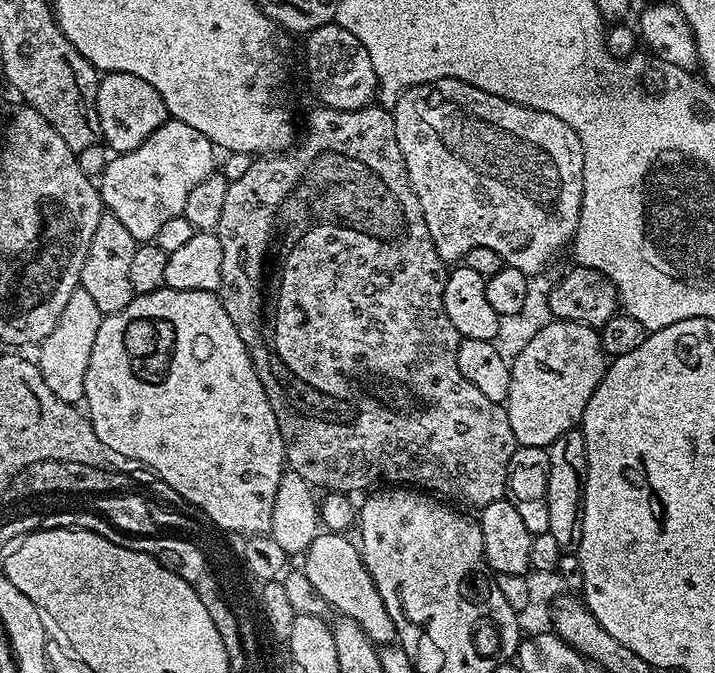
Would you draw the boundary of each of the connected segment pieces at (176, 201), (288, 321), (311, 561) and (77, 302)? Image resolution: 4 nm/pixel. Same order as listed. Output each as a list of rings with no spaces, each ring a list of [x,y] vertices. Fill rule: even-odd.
[[[169,118],[142,146],[111,157],[113,160],[105,166],[100,180],[98,176],[100,198],[110,215],[118,218],[137,242],[155,241],[158,229],[165,222],[184,215],[190,190],[213,175],[212,167],[218,164],[216,155],[217,149],[206,134],[198,134],[194,126]]]
[[[316,106],[316,109],[309,114],[304,128],[302,124],[302,135],[295,146],[283,152],[264,154],[259,158],[253,159],[252,165],[246,171],[246,174],[238,181],[229,183],[226,190],[226,203],[222,205],[220,225],[215,230],[216,235],[220,237],[222,242],[222,282],[220,283],[218,295],[222,306],[226,310],[226,314],[230,314],[230,322],[234,322],[234,330],[238,330],[238,338],[242,338],[242,342],[248,348],[254,370],[262,382],[262,390],[266,390],[266,398],[270,402],[270,410],[274,410],[274,418],[278,418],[278,430],[282,434],[284,458],[287,467],[296,474],[300,474],[313,489],[320,490],[320,488],[324,488],[323,490],[328,492],[353,494],[352,492],[361,491],[360,493],[363,493],[365,490],[372,490],[377,486],[407,486],[413,490],[423,490],[437,498],[443,498],[447,503],[459,506],[461,509],[472,510],[468,508],[473,508],[473,510],[479,510],[490,506],[490,502],[505,499],[508,482],[508,463],[512,457],[512,452],[518,445],[514,438],[514,430],[510,430],[510,418],[508,417],[507,407],[498,402],[490,402],[490,398],[486,398],[486,394],[482,394],[474,386],[470,386],[470,382],[466,382],[462,378],[462,370],[458,370],[458,346],[462,338],[458,334],[458,330],[454,330],[454,322],[450,322],[450,318],[446,318],[446,310],[442,302],[446,264],[445,261],[441,260],[438,250],[430,238],[430,230],[426,230],[426,218],[418,211],[420,203],[414,194],[411,182],[408,180],[406,162],[402,158],[402,150],[396,141],[396,120],[387,107],[376,107],[369,106],[367,108],[359,108],[358,110],[334,110],[333,108]],[[348,276],[356,276],[356,285],[352,288],[352,301],[349,304]]]
[[[321,531],[303,553],[304,576],[308,584],[328,604],[333,604],[335,611],[342,616],[349,616],[357,621],[360,628],[376,646],[391,645],[396,640],[396,627],[386,614],[386,606],[376,589],[376,583],[366,570],[360,549],[348,541],[347,535],[339,532]]]
[[[76,288],[74,294],[71,295],[70,301],[66,302],[60,323],[39,347],[40,356],[36,360],[40,365],[40,372],[43,374],[43,378],[46,379],[46,384],[50,390],[63,401],[76,404],[84,397],[86,366],[89,365],[90,351],[93,349],[95,335],[99,326],[101,326],[103,317],[104,313],[98,310],[98,306],[92,301],[90,294],[84,288]]]

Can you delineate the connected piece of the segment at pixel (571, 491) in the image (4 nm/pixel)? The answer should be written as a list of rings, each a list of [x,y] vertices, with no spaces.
[[[579,427],[566,430],[548,448],[550,458],[550,470],[548,471],[548,505],[550,506],[550,526],[548,531],[554,534],[554,539],[558,541],[561,553],[579,553],[582,542],[582,514],[584,513],[584,479],[588,473],[588,451],[584,445],[584,433]]]

